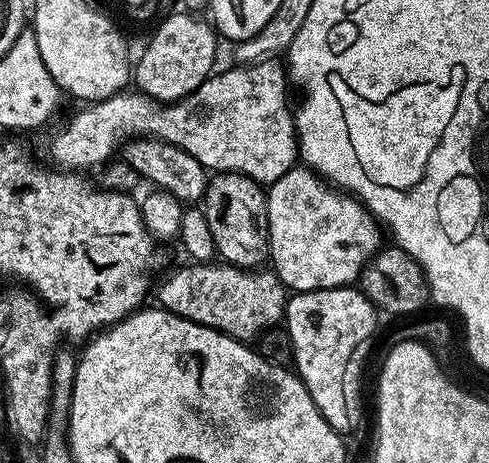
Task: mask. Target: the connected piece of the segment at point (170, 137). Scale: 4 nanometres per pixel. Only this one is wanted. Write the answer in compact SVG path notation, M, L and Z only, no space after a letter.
M272 58L261 60L259 63L232 65L228 71L220 70L212 74L196 91L189 93L185 98L166 106L156 103L138 89L124 89L113 97L84 106L84 111L77 112L52 137L50 162L56 168L76 173L86 172L86 167L99 169L128 141L136 137L151 136L179 146L185 153L196 158L208 172L232 171L248 175L260 185L273 184L285 172L296 166L299 159L299 137L295 134L295 116L293 107L287 104L289 76L284 64L277 62L279 61Z

